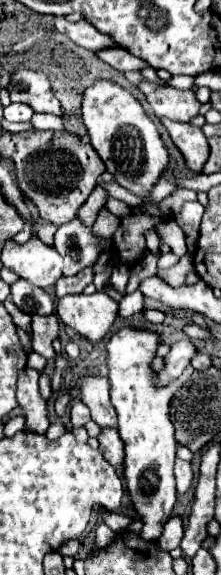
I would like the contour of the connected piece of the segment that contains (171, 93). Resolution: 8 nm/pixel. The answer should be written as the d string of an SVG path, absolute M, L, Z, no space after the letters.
M142 82L138 86L146 100L150 102L156 118L170 118L176 122L190 122L202 108L196 100L194 90L178 90L172 86L158 86L152 82Z

